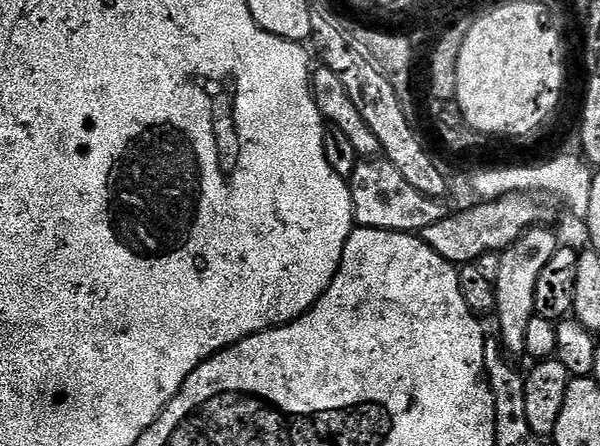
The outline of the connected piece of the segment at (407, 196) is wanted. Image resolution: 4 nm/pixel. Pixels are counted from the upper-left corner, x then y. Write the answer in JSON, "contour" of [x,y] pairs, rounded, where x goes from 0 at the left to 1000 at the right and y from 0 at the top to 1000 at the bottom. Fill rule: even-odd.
{"contour":[[[642,359],[598,361],[595,377],[580,404],[580,415],[587,439],[592,500],[607,511],[658,516],[668,525],[688,525],[727,502],[727,493],[743,487],[747,478],[745,464],[737,464],[738,455],[732,446],[707,439],[707,430],[693,430],[693,422],[687,422],[687,413],[680,413],[680,404],[673,404],[673,395],[667,395],[667,386],[660,386],[657,370]]]}

